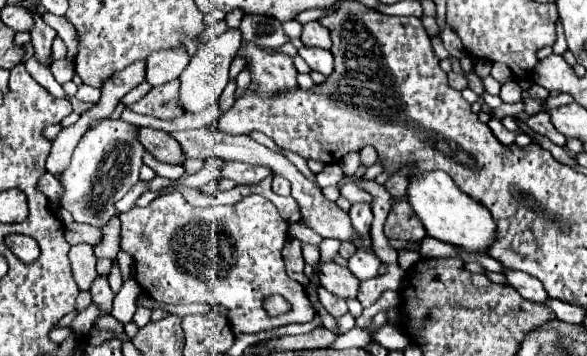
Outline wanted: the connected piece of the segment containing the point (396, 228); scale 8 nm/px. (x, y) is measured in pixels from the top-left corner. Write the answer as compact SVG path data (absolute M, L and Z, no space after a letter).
M396 202L394 208L390 208L390 214L384 224L386 238L396 240L422 240L426 236L426 230L422 228L422 222L414 216L414 210L410 210L408 202Z

